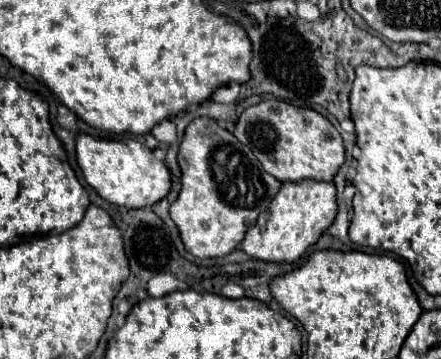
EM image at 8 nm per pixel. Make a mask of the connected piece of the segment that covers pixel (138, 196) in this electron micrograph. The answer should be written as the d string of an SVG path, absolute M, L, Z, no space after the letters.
M78 134L76 138L78 164L84 172L86 182L108 202L126 206L126 208L146 208L162 198L166 198L172 190L172 172L158 160L150 148L146 148L138 140L116 142L116 140L100 140L88 134Z

